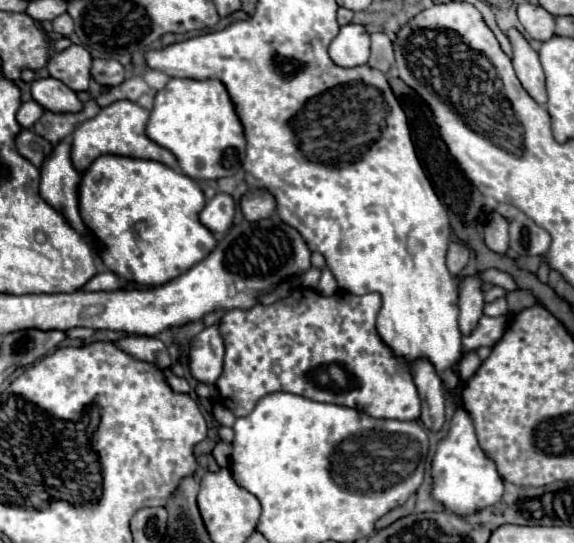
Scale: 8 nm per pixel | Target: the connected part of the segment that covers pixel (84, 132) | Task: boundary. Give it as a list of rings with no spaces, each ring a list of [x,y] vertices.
[[[118,100],[106,108],[102,108],[94,118],[80,122],[72,132],[72,148],[70,158],[78,172],[86,172],[88,166],[100,156],[100,154],[116,154],[116,156],[128,156],[128,158],[146,158],[162,162],[170,168],[176,168],[176,158],[170,150],[158,146],[156,142],[148,140],[146,136],[146,122],[150,112],[136,102],[130,100]]]

